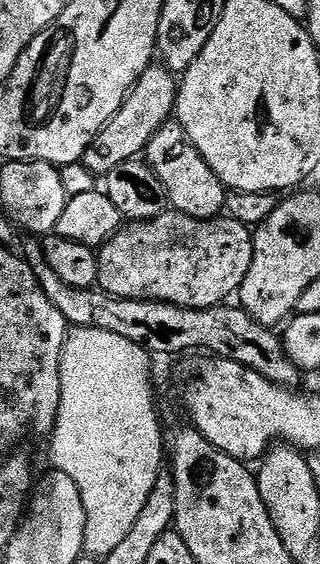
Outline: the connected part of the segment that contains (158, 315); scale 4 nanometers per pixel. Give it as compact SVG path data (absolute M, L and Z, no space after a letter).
M27 241L31 242L24 244L21 257L29 264L33 276L37 276L37 284L41 284L45 296L53 300L53 308L57 308L57 312L65 316L68 327L101 328L105 332L117 332L117 336L133 340L133 344L155 356L210 352L214 357L228 358L237 364L247 366L253 372L265 376L265 380L278 386L295 388L300 385L301 372L289 360L282 337L272 327L262 326L257 320L253 320L253 316L249 316L247 311L238 305L220 304L207 310L191 310L188 306L174 306L168 302L118 298L106 294L102 288L90 290L73 288L73 284L65 284L65 280L61 280L61 276L53 272L49 260L45 260L42 241Z

